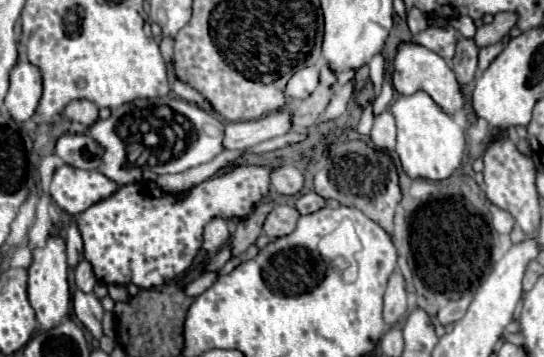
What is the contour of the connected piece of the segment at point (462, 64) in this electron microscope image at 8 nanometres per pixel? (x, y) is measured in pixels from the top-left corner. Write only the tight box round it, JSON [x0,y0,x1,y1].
[452,38,478,90]

